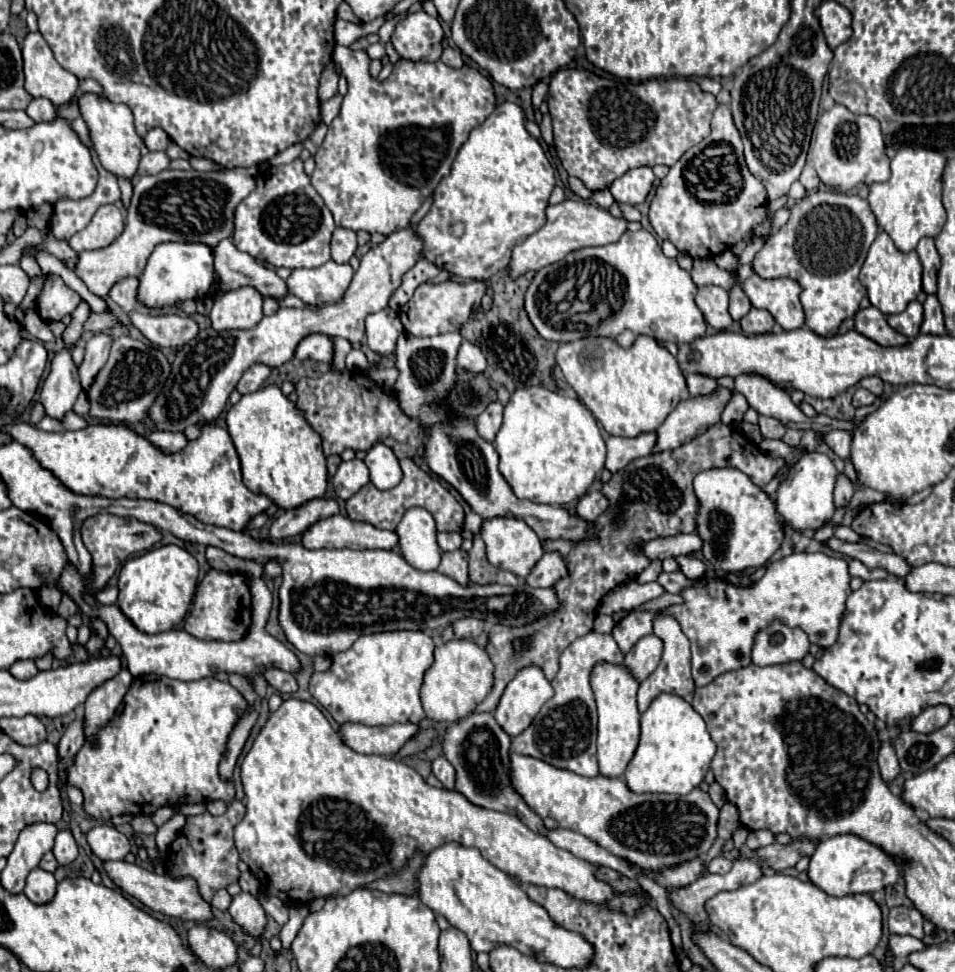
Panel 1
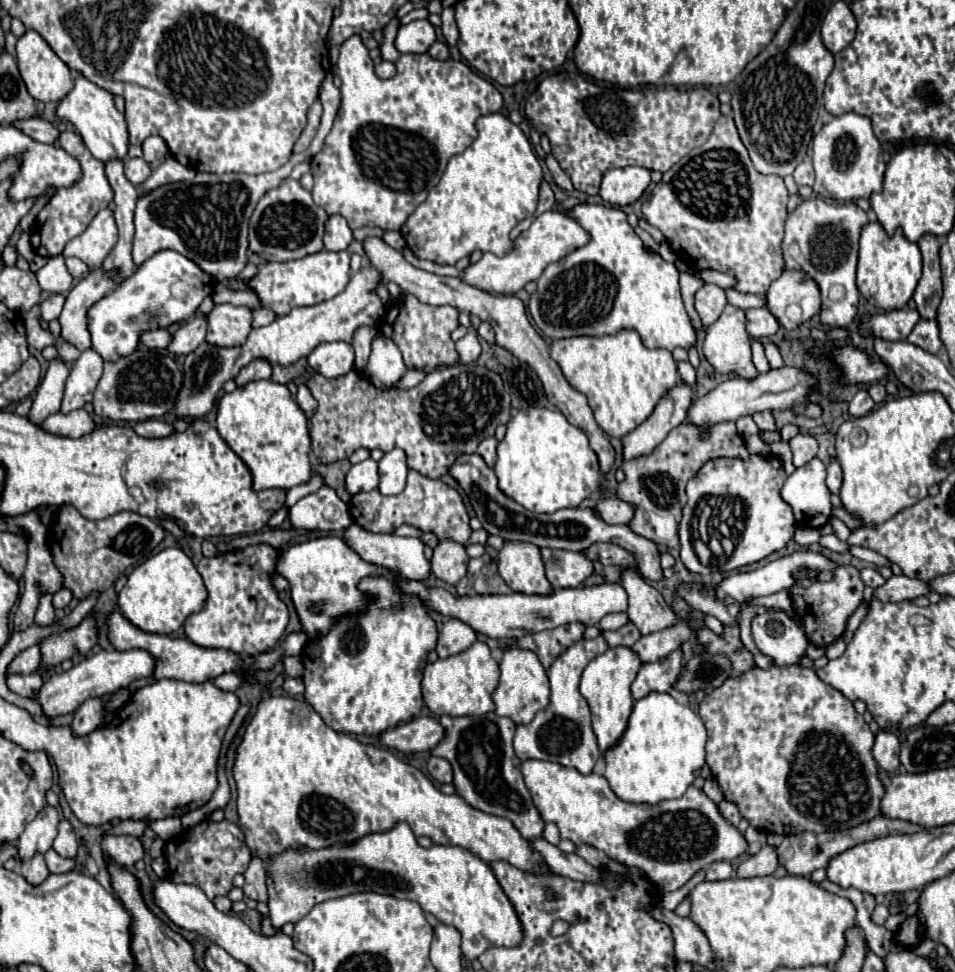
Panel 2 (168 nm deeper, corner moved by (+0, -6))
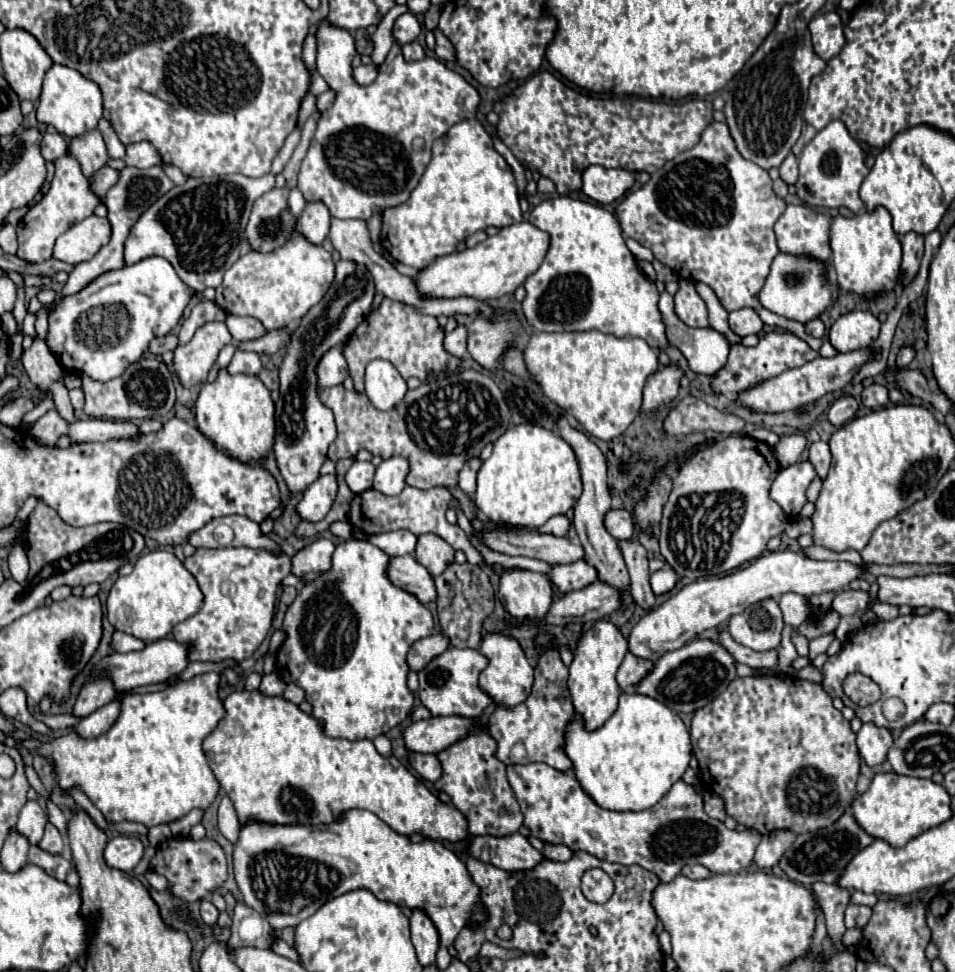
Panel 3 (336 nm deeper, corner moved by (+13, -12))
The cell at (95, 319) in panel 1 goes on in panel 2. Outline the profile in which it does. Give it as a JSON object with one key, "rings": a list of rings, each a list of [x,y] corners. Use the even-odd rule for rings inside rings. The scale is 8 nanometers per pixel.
{"rings":[[[154,329],[154,331],[142,333],[140,341],[150,349],[166,349],[172,341],[172,333],[168,329]]]}

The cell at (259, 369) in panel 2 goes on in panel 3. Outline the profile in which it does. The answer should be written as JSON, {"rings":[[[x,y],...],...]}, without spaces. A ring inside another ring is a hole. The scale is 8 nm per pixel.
{"rings":[[[235,351],[231,365],[227,367],[231,375],[243,373],[243,375],[257,375],[261,371],[261,359],[257,353],[247,353],[247,351]]]}

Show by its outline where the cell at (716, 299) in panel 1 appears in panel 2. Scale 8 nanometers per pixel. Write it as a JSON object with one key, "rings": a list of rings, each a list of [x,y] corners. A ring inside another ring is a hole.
{"rings":[[[702,285],[694,297],[694,305],[704,327],[712,325],[720,317],[726,303],[726,293],[718,285]]]}

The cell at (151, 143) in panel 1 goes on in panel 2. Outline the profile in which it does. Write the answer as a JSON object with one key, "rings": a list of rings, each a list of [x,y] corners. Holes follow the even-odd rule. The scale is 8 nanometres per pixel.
{"rings":[[[158,135],[148,137],[148,139],[142,143],[142,151],[144,151],[142,157],[144,157],[148,163],[154,163],[154,161],[158,161],[158,159],[166,159],[166,157],[170,155],[166,141],[164,141],[162,137],[158,137]]]}

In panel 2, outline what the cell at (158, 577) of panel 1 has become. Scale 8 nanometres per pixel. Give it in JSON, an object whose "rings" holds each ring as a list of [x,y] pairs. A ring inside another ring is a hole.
{"rings":[[[166,547],[128,575],[128,583],[118,593],[118,607],[120,613],[138,629],[170,635],[184,625],[186,617],[204,607],[206,597],[208,593],[202,575],[196,571],[190,557],[178,547]]]}

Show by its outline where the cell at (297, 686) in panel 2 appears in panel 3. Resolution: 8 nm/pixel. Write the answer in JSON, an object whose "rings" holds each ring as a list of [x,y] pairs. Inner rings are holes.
{"rings":[[[289,683],[289,685],[287,685],[287,689],[283,691],[283,697],[285,697],[287,701],[291,701],[291,703],[299,705],[299,703],[305,699],[305,693],[303,693],[303,689],[299,689],[295,683]]]}

